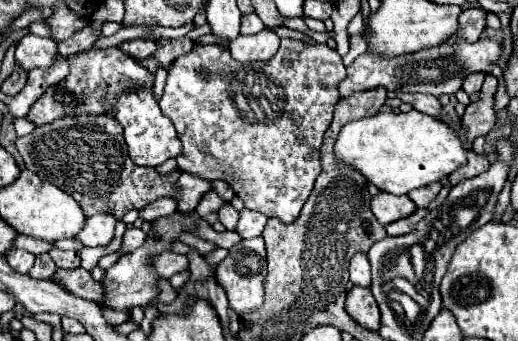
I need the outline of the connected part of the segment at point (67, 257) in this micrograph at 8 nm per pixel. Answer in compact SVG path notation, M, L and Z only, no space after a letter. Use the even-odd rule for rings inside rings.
M50 250L48 252L58 268L78 268L80 258L76 252L62 252L62 250Z

